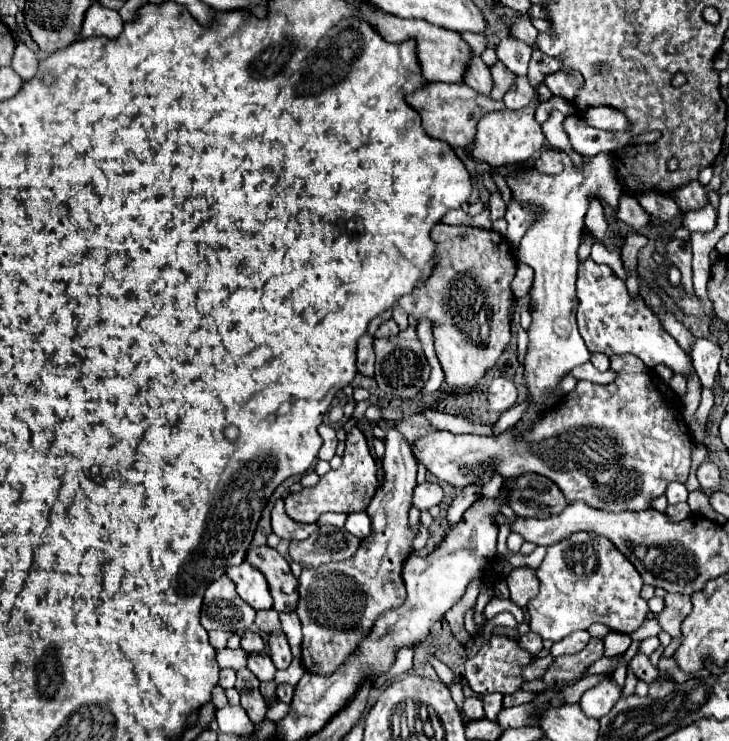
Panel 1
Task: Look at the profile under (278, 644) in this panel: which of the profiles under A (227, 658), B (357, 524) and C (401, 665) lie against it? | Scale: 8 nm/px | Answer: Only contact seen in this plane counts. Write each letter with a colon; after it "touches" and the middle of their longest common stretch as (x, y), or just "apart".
A: apart
B: apart
C: apart

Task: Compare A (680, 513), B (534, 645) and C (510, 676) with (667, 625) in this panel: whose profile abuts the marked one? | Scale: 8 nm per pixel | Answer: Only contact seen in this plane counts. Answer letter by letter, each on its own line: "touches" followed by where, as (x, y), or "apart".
A: apart
B: apart
C: apart

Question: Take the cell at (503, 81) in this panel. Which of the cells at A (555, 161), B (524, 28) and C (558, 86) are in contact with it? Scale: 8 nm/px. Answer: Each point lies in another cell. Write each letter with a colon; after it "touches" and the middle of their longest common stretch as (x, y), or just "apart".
A: apart
B: apart
C: apart

